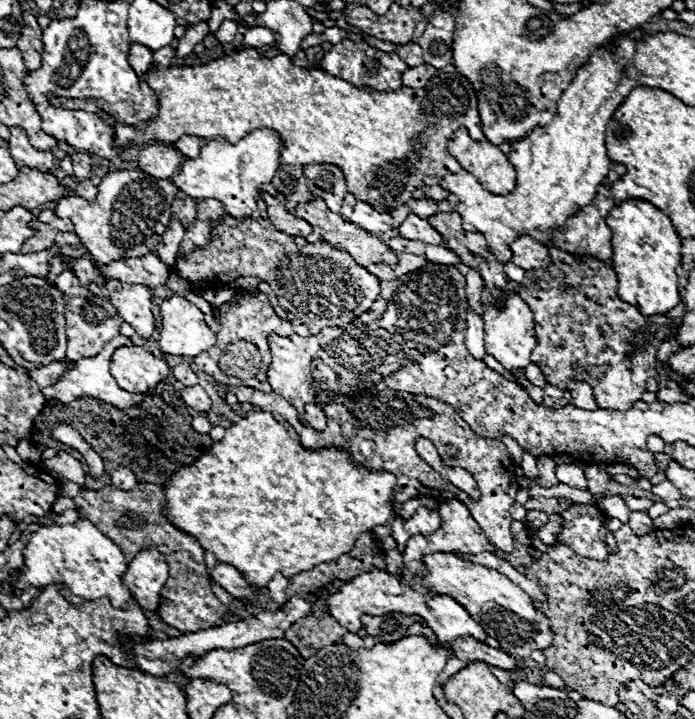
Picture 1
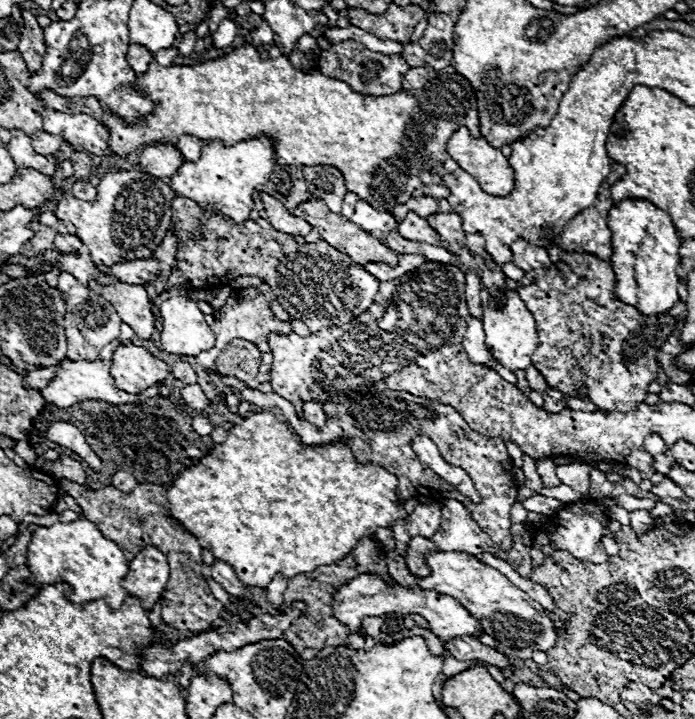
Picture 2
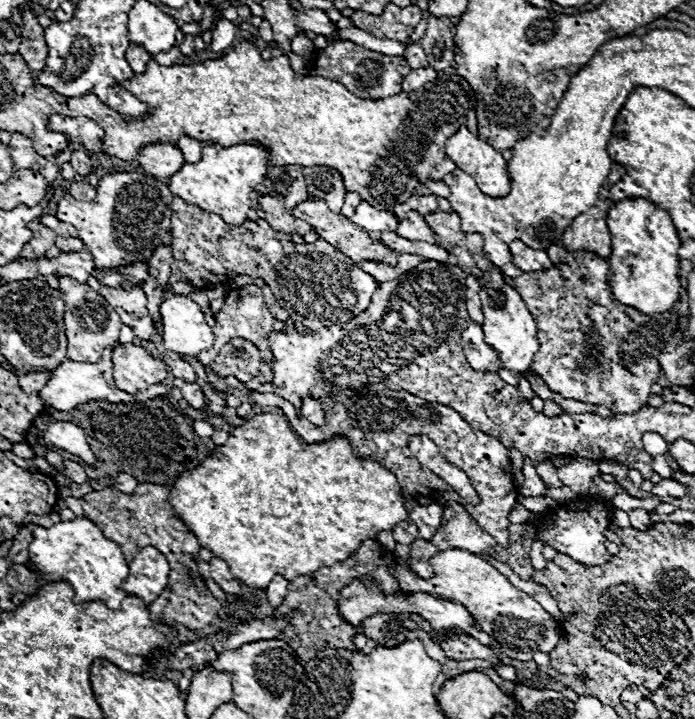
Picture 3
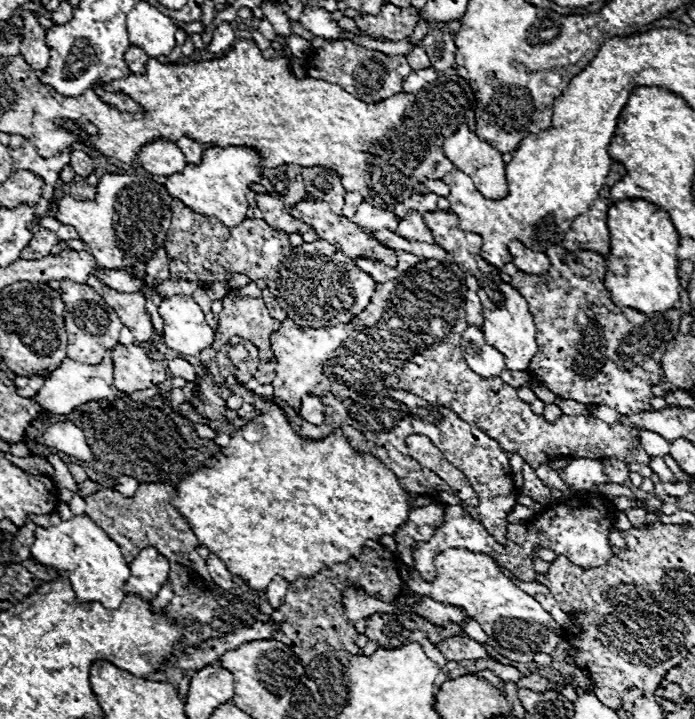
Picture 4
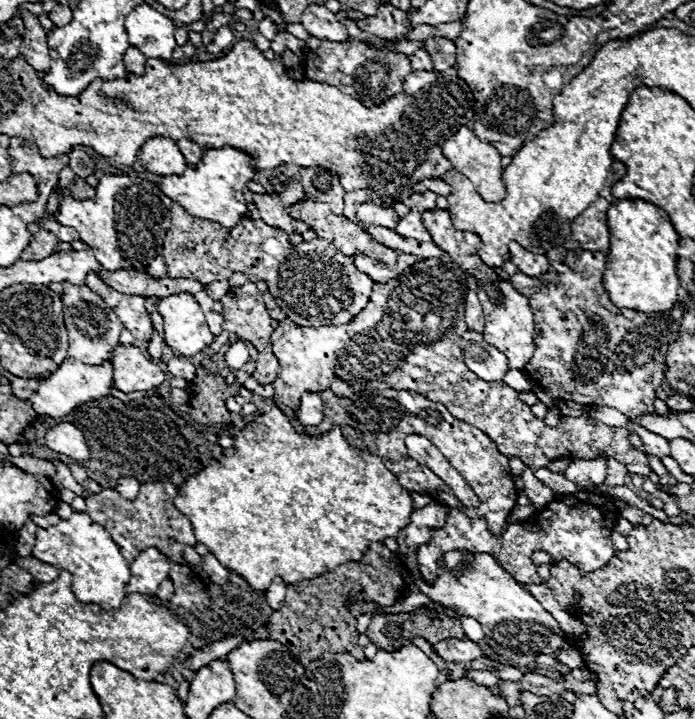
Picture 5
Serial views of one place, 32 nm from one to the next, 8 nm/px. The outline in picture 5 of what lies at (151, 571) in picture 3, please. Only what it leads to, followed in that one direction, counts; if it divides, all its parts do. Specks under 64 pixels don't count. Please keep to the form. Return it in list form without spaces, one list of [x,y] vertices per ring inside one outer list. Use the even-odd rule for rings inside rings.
[[[146,548],[140,556],[130,564],[132,580],[128,580],[128,594],[142,594],[142,596],[156,596],[160,584],[168,578],[170,560],[156,548]]]

